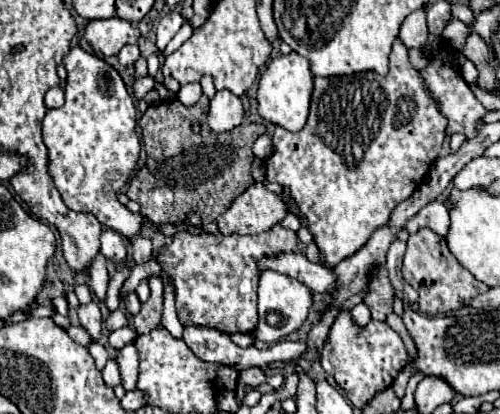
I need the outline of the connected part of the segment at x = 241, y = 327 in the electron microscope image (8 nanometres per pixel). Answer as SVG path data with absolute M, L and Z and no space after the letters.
M275 225L265 233L259 235L223 235L223 233L207 233L201 231L197 235L189 231L181 231L173 237L171 245L165 245L163 249L163 269L167 271L173 287L175 287L175 307L177 317L183 327L201 325L201 327L213 327L225 333L253 333L257 329L257 283L261 277L259 261L263 257L279 257L283 253L305 253L305 243L297 237L295 231L285 229L283 225Z

